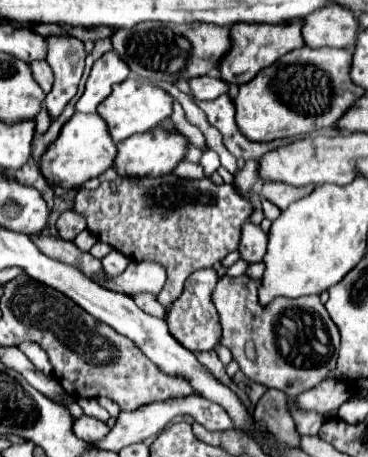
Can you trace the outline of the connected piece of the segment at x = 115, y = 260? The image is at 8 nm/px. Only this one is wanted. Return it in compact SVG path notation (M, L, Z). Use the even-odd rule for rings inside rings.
M112 250L108 256L102 258L102 266L104 266L104 272L106 272L108 276L118 276L118 274L122 274L122 272L126 270L128 262L130 262L130 260L128 260L124 254L116 252L116 250Z

